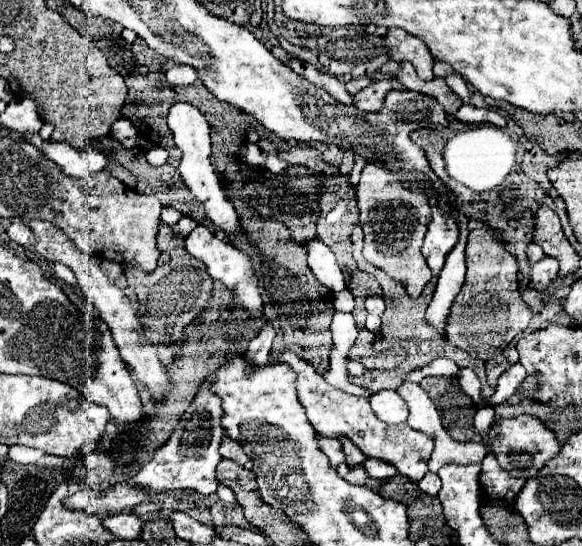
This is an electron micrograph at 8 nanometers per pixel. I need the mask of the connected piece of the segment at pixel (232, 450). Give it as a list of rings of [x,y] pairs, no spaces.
[[[225,436],[225,440],[221,442],[221,456],[223,456],[223,458],[229,458],[229,460],[241,464],[241,466],[245,466],[245,464],[249,462],[249,458],[245,456],[241,444],[235,442],[235,440],[231,440],[229,436]]]

